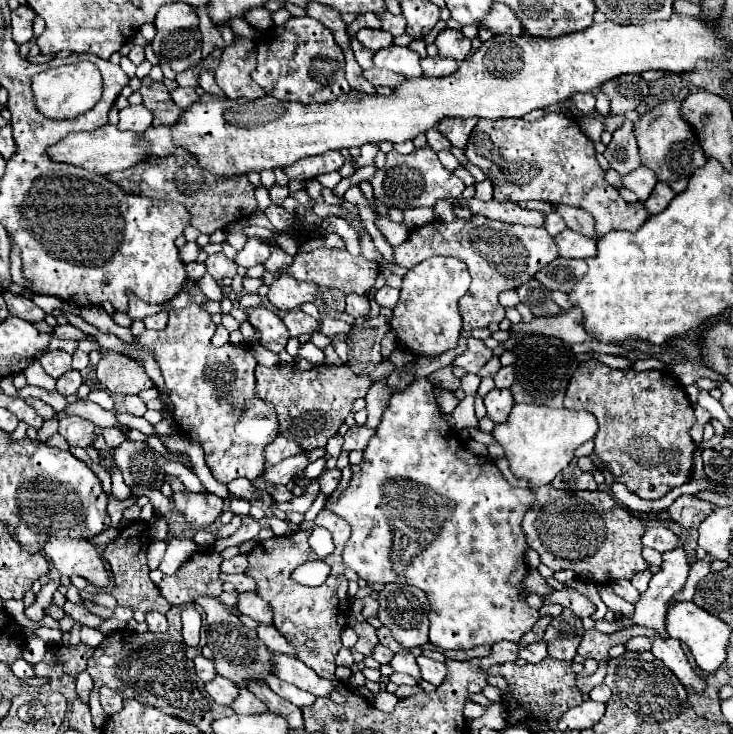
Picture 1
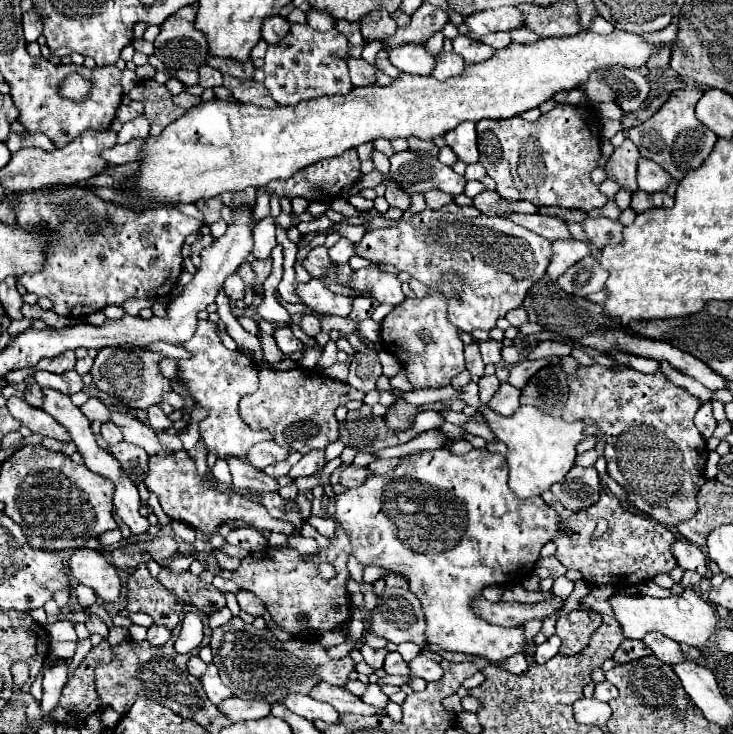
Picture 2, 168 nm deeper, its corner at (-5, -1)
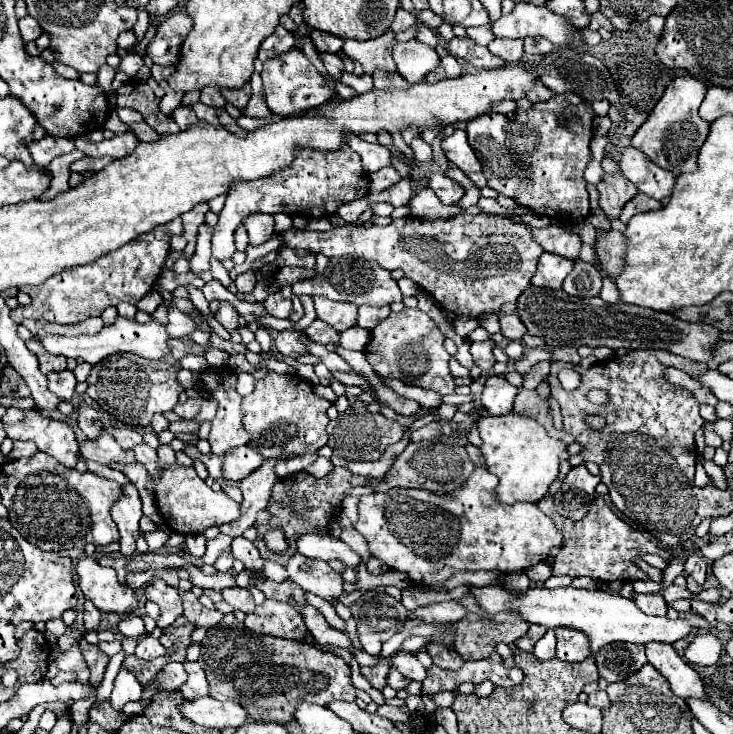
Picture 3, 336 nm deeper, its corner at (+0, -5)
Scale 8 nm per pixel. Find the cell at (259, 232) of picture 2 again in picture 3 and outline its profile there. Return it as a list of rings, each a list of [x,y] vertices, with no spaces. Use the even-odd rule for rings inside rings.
[[[255,212],[255,214],[249,214],[243,220],[243,226],[247,228],[251,244],[259,246],[265,240],[269,240],[271,234],[273,234],[273,216],[271,214],[263,214],[263,212]]]

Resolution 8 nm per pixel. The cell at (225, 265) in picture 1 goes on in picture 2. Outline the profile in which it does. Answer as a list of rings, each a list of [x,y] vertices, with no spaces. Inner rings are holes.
[[[236,272],[230,274],[224,282],[224,292],[234,300],[242,300],[244,298],[244,280]]]

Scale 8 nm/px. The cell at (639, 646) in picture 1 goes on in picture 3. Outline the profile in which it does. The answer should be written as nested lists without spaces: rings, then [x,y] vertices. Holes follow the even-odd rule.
[[[627,642],[607,644],[595,656],[599,676],[605,678],[607,682],[627,680],[645,662],[647,662],[645,646],[635,646],[635,644],[627,644]]]

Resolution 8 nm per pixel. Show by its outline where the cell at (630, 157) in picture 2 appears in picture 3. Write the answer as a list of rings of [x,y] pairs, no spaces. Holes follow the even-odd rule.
[[[605,174],[597,186],[599,208],[609,220],[619,218],[623,206],[637,194],[637,188],[623,174]]]

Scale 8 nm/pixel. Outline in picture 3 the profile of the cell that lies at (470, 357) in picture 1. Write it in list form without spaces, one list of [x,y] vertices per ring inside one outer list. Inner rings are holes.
[[[485,340],[485,342],[471,342],[471,356],[475,366],[479,366],[483,372],[489,372],[495,364],[495,356],[493,356],[493,348],[495,342],[493,340]]]

